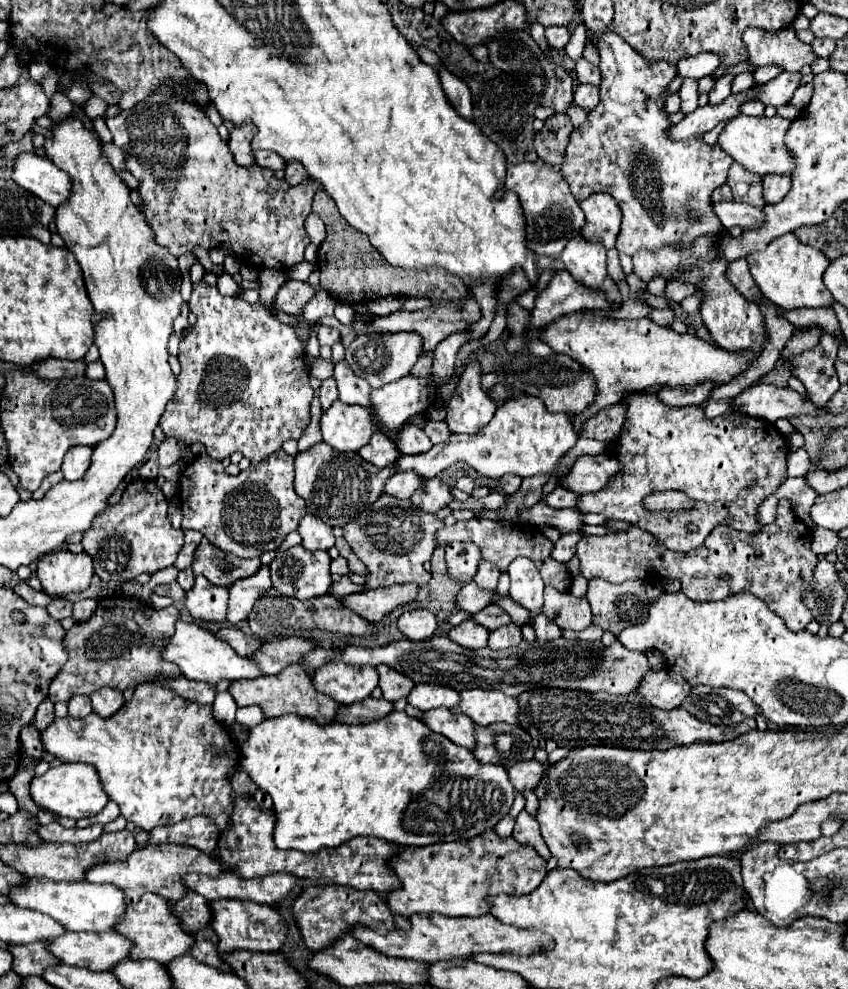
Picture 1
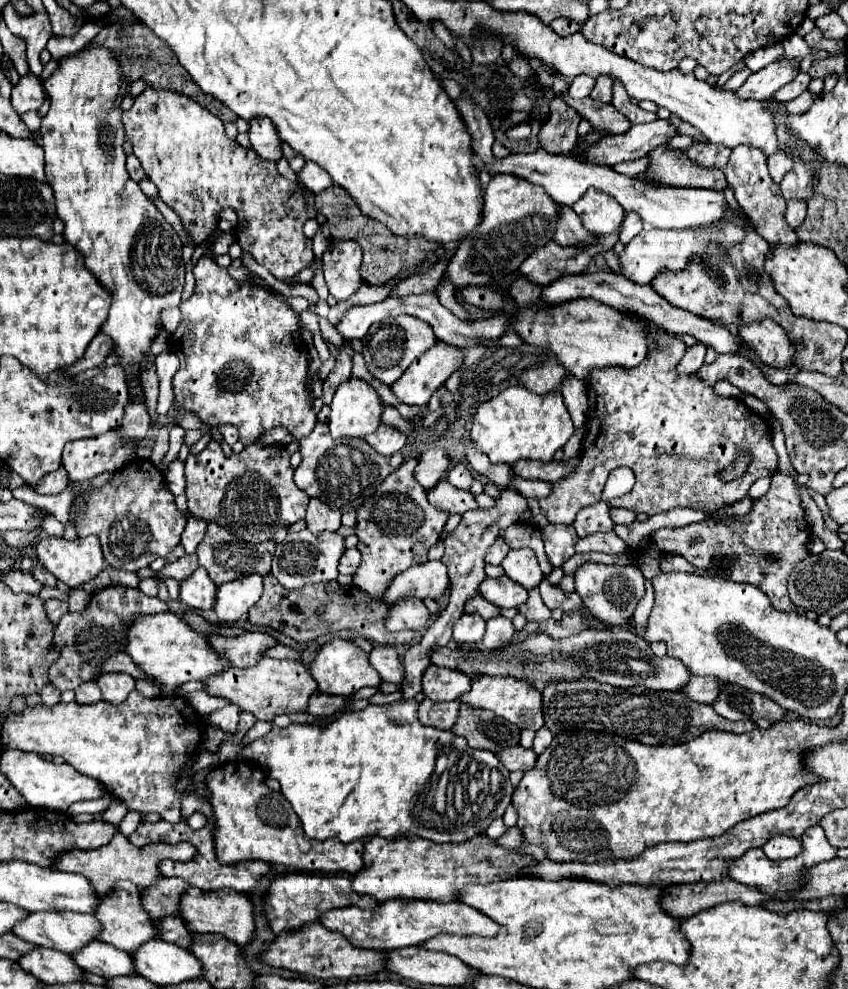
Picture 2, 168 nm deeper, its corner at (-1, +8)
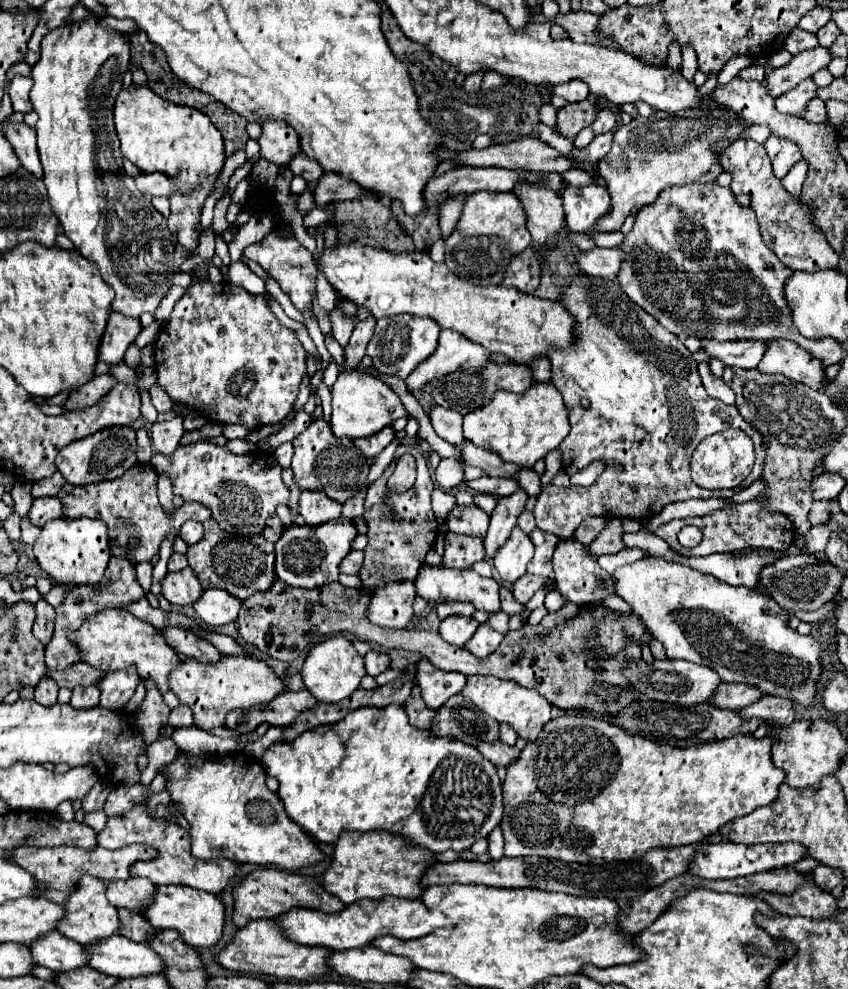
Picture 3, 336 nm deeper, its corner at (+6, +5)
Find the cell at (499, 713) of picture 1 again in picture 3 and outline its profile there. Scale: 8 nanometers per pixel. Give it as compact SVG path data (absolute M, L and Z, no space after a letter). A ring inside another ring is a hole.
M471 675L471 677L467 677L467 687L463 689L463 695L467 699L471 699L483 713L493 717L495 721L511 725L517 731L517 735L521 739L525 739L527 743L533 743L537 739L537 735L541 733L541 729L551 719L551 703L547 703L547 699L543 699L537 691L521 687L521 685L511 683L511 681L495 679L491 675Z

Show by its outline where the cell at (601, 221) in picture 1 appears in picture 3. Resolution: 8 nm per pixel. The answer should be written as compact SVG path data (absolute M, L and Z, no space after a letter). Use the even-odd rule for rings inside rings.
M567 187L563 191L563 207L567 211L567 227L575 233L585 233L595 227L595 221L607 213L609 195L605 187Z

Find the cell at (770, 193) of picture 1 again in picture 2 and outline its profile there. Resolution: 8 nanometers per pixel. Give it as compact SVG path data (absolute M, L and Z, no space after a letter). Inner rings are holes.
M778 150L774 152L774 156L768 156L768 168L770 168L770 176L774 178L774 182L780 182L784 178L784 174L792 168L794 160L790 160L790 156L786 156L786 152Z

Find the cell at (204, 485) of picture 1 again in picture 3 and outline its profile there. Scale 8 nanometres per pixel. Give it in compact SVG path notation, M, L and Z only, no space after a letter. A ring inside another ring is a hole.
M199 441L177 447L173 455L155 453L151 465L157 471L169 475L173 493L183 497L183 501L205 505L223 533L255 535L257 531L263 531L263 525L269 517L275 517L277 505L289 507L291 491L281 481L283 469L277 463L275 455L267 451L233 455L227 453L225 447L213 445L209 441Z

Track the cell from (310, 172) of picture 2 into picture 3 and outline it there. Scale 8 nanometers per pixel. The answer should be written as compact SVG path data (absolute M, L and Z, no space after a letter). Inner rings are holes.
M323 173L317 181L315 181L315 203L327 205L333 201L341 201L341 199L355 199L359 195L363 195L367 191L359 191L359 187L355 187L355 183L351 183L349 179L343 179L335 173Z

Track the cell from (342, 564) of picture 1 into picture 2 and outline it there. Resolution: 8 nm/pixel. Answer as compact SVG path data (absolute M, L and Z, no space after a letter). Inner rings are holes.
M348 548L340 558L340 566L338 566L340 574L354 574L360 566L360 560L362 560L362 554L358 552L358 548Z

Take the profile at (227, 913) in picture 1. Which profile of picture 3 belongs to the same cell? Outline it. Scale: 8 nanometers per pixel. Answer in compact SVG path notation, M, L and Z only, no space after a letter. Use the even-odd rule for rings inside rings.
M157 887L151 909L143 915L153 923L153 927L179 931L181 939L193 947L213 947L223 937L225 907L217 895L207 891L195 891L191 887Z

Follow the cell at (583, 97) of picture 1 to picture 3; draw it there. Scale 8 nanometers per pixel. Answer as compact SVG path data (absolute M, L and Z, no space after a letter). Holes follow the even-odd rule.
M579 79L571 81L571 83L563 83L563 85L555 85L553 87L553 93L563 97L565 101L569 103L577 103L577 101L583 101L589 97L589 91L587 91L587 83L579 83Z

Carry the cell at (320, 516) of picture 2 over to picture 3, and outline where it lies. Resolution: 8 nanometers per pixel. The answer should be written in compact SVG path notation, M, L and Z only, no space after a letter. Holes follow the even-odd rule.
M303 491L299 497L299 515L303 515L307 527L317 527L329 519L339 519L341 505L331 503L325 495L315 495L315 491Z

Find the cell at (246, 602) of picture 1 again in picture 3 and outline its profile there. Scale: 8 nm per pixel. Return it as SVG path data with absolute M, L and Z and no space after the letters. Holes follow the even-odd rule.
M205 589L201 599L193 603L193 609L207 627L219 627L237 619L241 599L223 589Z

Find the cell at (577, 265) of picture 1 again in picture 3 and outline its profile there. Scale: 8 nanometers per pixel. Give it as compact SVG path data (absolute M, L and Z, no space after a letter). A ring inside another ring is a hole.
M523 183L523 187L515 187L513 193L519 195L527 211L527 229L535 243L547 243L565 227L565 211L555 191Z

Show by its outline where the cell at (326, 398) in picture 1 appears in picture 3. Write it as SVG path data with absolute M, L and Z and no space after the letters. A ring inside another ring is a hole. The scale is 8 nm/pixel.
M373 317L357 323L357 327L355 327L351 339L349 339L349 343L343 347L343 351L345 351L345 363L343 363L341 371L353 371L359 365L359 361L365 355L365 347L367 347L367 343L371 339L371 331L375 329L375 323L377 323L377 319L373 319Z

